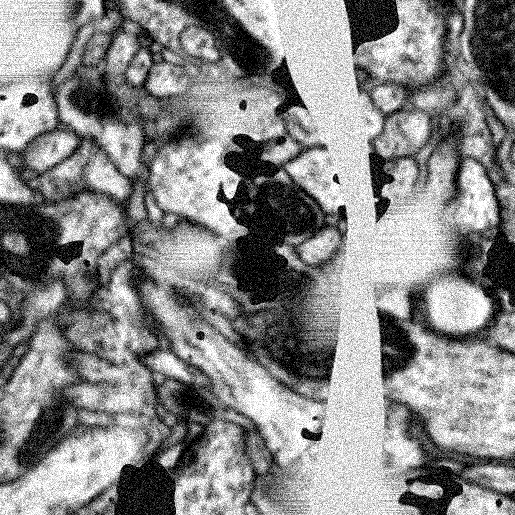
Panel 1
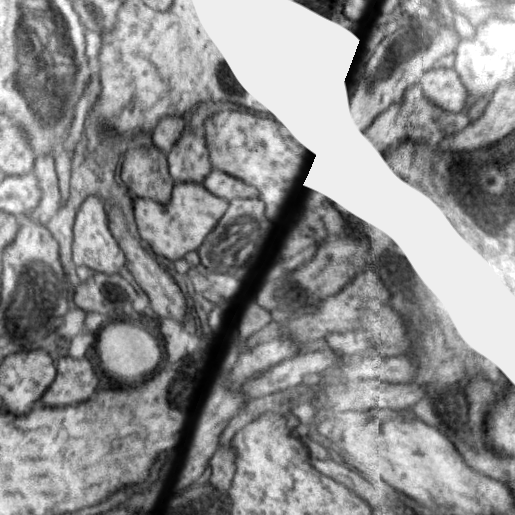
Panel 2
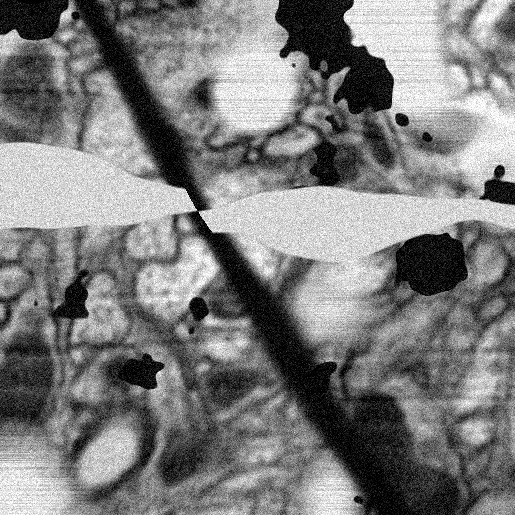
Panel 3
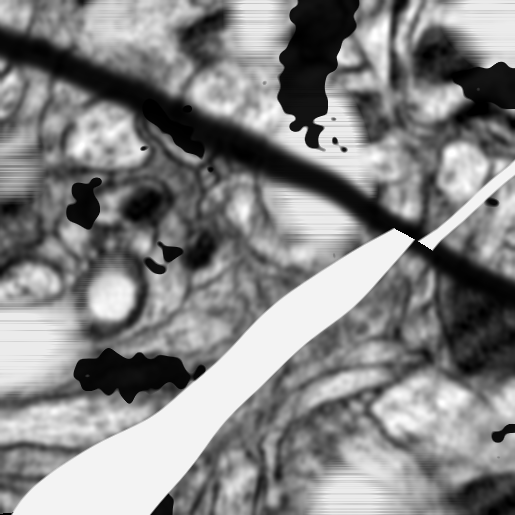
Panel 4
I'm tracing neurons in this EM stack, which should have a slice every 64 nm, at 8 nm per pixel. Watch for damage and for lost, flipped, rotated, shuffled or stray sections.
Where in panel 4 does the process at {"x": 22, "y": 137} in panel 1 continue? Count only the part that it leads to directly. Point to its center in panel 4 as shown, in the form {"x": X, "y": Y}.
{"x": 464, "y": 167}

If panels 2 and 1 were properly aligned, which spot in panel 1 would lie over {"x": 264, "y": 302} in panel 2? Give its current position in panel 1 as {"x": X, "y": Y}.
{"x": 199, "y": 305}

